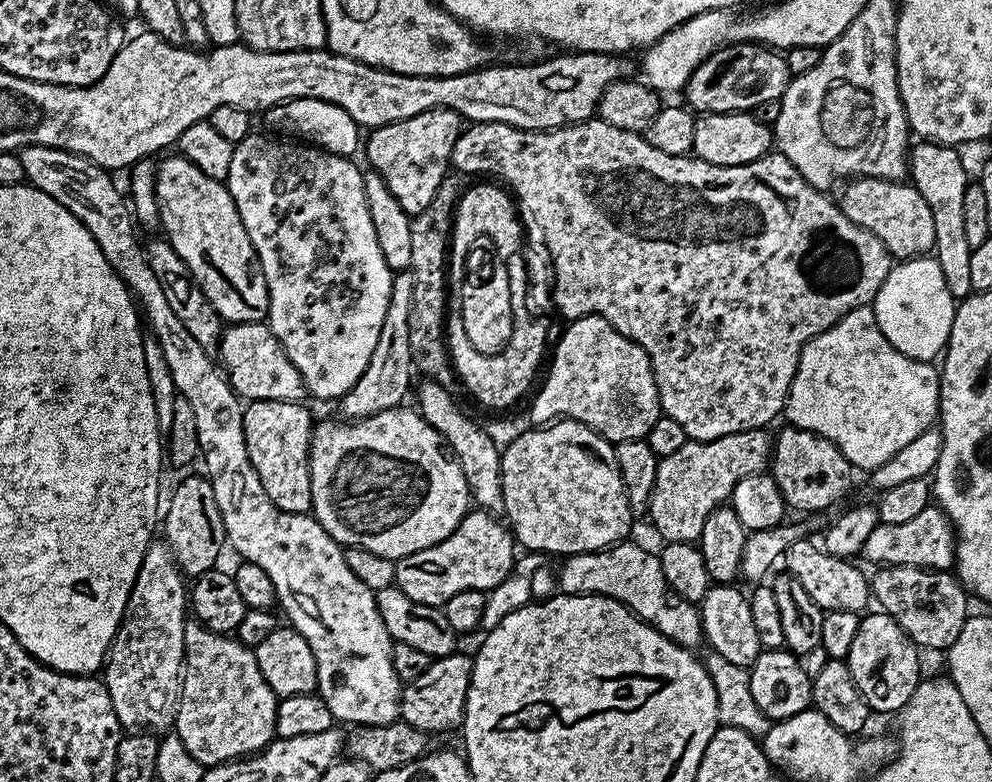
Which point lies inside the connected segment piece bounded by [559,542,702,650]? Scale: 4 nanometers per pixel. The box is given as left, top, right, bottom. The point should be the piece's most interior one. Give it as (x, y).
(626, 572)

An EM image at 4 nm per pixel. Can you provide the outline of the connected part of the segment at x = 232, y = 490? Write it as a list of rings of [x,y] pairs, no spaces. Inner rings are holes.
[[[32,144],[29,148],[19,149],[18,152],[22,166],[24,167],[24,174],[27,183],[31,184],[33,188],[42,190],[46,194],[50,194],[50,198],[54,198],[62,206],[66,206],[66,210],[70,210],[70,214],[74,214],[74,218],[78,218],[82,222],[82,226],[86,226],[86,230],[90,230],[90,234],[94,238],[94,242],[98,242],[98,246],[102,250],[102,254],[110,262],[110,266],[120,275],[121,280],[128,285],[129,292],[138,301],[139,307],[142,309],[143,319],[152,327],[151,335],[158,342],[158,346],[162,350],[162,354],[166,358],[166,366],[170,366],[170,374],[174,378],[174,386],[177,393],[185,396],[190,402],[190,406],[194,406],[194,414],[198,418],[198,442],[200,443],[200,456],[202,457],[202,464],[208,467],[206,471],[207,479],[212,482],[212,489],[214,490],[214,498],[218,502],[218,510],[222,514],[222,522],[224,523],[224,534],[230,548],[236,552],[241,552],[243,559],[252,564],[261,567],[262,570],[272,579],[272,584],[275,588],[275,599],[278,606],[284,610],[288,620],[287,623],[295,629],[296,632],[302,634],[307,639],[307,644],[311,648],[311,653],[314,654],[316,666],[316,683],[318,694],[323,698],[327,704],[327,709],[330,710],[333,719],[337,721],[352,722],[354,726],[371,726],[371,725],[391,725],[395,723],[400,716],[400,699],[402,696],[402,683],[397,672],[394,670],[394,641],[386,630],[385,623],[382,622],[381,614],[377,610],[375,593],[369,590],[368,587],[354,578],[354,572],[350,570],[350,566],[346,566],[346,558],[344,557],[344,548],[335,540],[330,533],[327,532],[316,521],[315,515],[301,514],[298,512],[281,512],[280,509],[274,506],[274,502],[270,498],[270,494],[266,494],[266,490],[262,486],[262,482],[258,478],[258,474],[252,469],[252,463],[248,457],[246,450],[246,434],[244,433],[244,408],[242,407],[241,397],[237,396],[232,390],[232,385],[228,383],[223,371],[214,363],[210,357],[209,349],[204,348],[198,342],[194,342],[194,338],[190,338],[190,330],[186,330],[186,326],[182,326],[182,322],[178,322],[178,314],[174,314],[174,310],[170,310],[170,302],[166,302],[166,294],[164,287],[158,282],[158,278],[154,274],[154,270],[150,270],[148,265],[148,257],[142,244],[136,241],[136,236],[132,233],[134,229],[134,216],[130,211],[129,201],[122,193],[116,189],[116,184],[111,180],[109,173],[105,169],[92,163],[91,160],[86,159],[85,156],[79,156],[73,152],[66,150],[58,150],[50,146],[38,146]]]

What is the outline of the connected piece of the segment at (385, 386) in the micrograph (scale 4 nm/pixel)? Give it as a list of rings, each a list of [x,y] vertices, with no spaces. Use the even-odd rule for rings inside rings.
[[[405,270],[393,275],[392,278],[392,293],[390,294],[390,306],[386,306],[386,319],[382,322],[382,330],[378,333],[378,346],[374,346],[374,354],[370,354],[370,362],[366,362],[366,370],[362,370],[362,378],[358,378],[358,382],[354,382],[354,386],[350,386],[350,390],[346,390],[346,394],[341,396],[338,401],[338,407],[345,421],[364,420],[367,416],[374,414],[382,414],[382,410],[390,410],[391,408],[399,408],[405,403],[404,400],[408,396],[408,387],[412,384],[412,376],[414,377],[414,365],[412,362],[412,351],[410,350],[410,310],[412,309],[412,291],[416,285],[416,277],[411,271]]]

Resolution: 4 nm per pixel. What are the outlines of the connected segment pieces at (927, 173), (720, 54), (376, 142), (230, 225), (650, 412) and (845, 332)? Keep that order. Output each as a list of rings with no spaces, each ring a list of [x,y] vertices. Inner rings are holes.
[[[916,142],[911,145],[908,154],[908,176],[911,184],[926,198],[930,205],[930,214],[934,214],[934,234],[936,247],[934,258],[946,278],[946,286],[954,298],[973,295],[970,286],[970,254],[973,248],[966,242],[966,229],[962,214],[962,198],[970,183],[968,172],[964,169],[964,160],[955,147],[931,142]]]
[[[745,42],[743,44],[728,44],[724,48],[717,48],[715,52],[700,63],[684,83],[682,96],[685,96],[687,107],[693,113],[706,112],[751,112],[753,108],[770,99],[780,99],[788,88],[790,73],[788,61],[779,51],[773,50],[763,44]]]
[[[449,108],[426,110],[426,114],[414,114],[414,118],[371,129],[366,136],[367,167],[390,186],[390,194],[398,198],[398,206],[402,206],[408,216],[417,216],[434,202],[438,186],[442,186],[445,176],[449,175],[454,142],[461,131],[462,117]]]
[[[173,154],[156,164],[156,201],[160,207],[163,235],[180,255],[202,294],[220,315],[221,321],[229,325],[261,323],[268,315],[266,278],[227,187],[221,181],[202,174],[202,170],[198,170],[198,166],[194,166],[184,156]]]
[[[583,316],[567,326],[569,328],[561,334],[560,341],[556,344],[548,377],[545,378],[540,393],[532,400],[532,409],[528,412],[531,423],[543,426],[557,418],[567,418],[594,429],[609,442],[645,439],[650,426],[654,426],[656,419],[662,415],[654,370],[650,366],[646,350],[642,350],[642,346],[638,346],[630,338],[618,334],[618,330],[614,330],[614,326],[610,326],[600,316]]]
[[[875,307],[855,308],[802,350],[786,405],[787,423],[826,438],[853,469],[873,470],[937,423],[940,373],[935,363],[902,354],[882,334]]]

